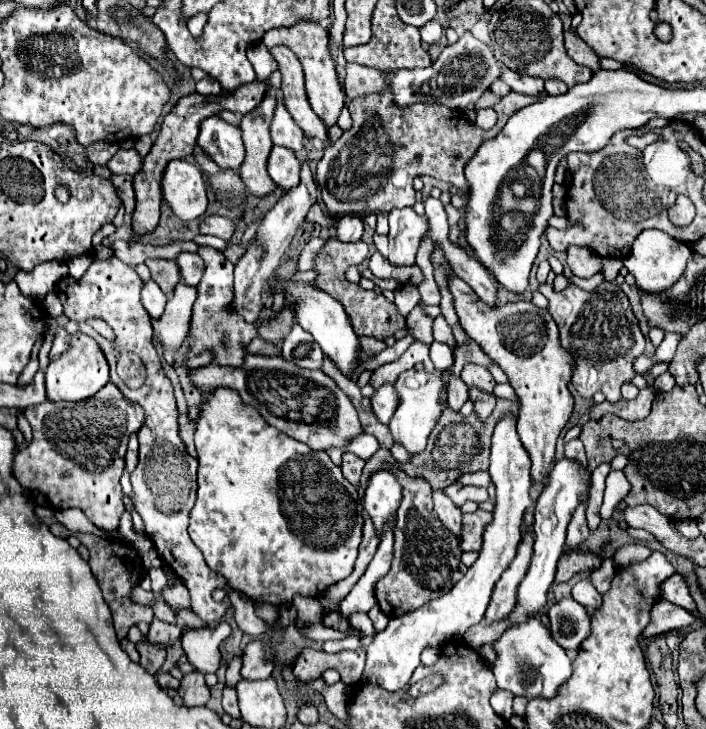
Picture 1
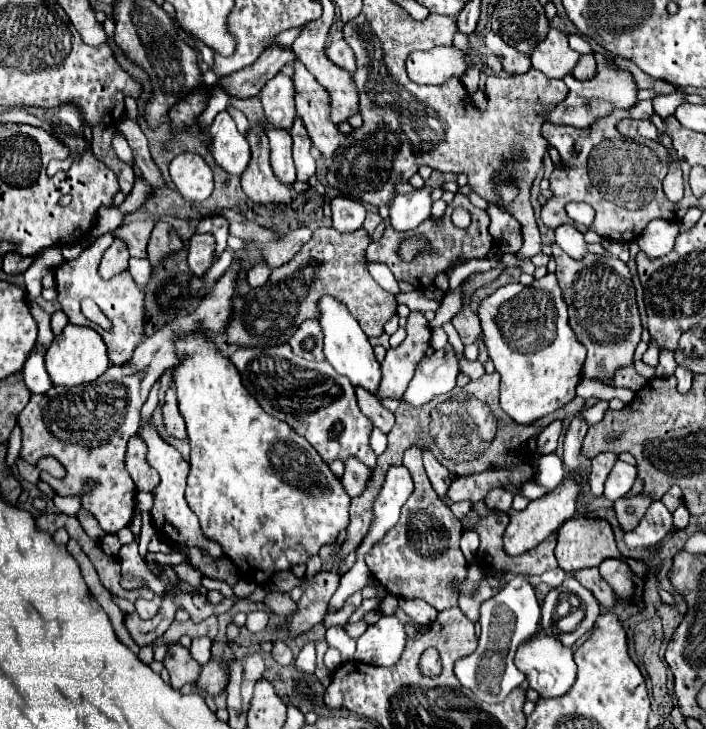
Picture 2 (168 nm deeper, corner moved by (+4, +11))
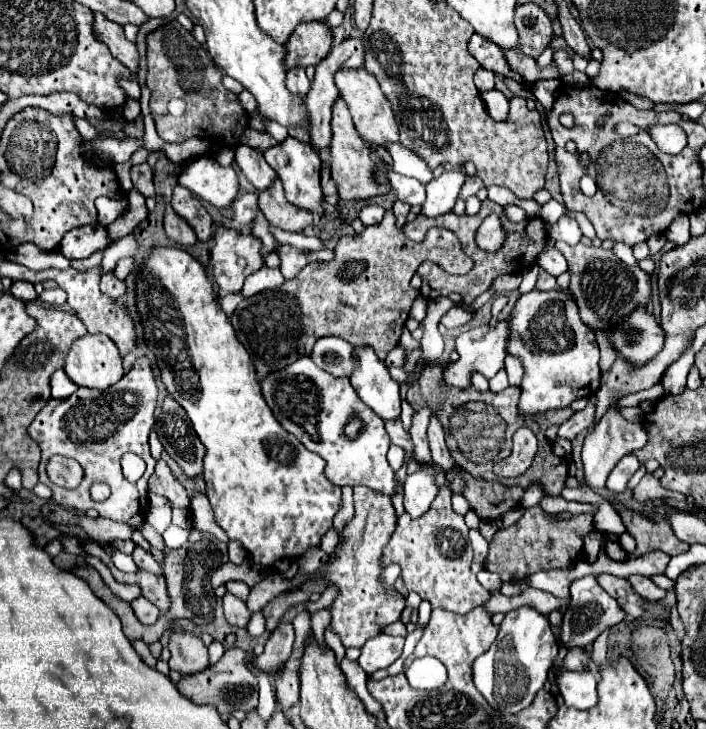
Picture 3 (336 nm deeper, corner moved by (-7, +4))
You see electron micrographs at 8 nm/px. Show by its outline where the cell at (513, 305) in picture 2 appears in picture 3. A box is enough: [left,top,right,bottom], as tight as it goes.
[507,290,599,414]

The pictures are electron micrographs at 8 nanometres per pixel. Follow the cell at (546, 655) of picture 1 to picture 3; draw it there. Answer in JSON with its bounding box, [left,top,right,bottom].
[555,670,597,710]

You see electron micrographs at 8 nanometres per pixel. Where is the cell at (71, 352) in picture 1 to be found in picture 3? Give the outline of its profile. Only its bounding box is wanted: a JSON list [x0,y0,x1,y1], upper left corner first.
[63,334,123,390]

